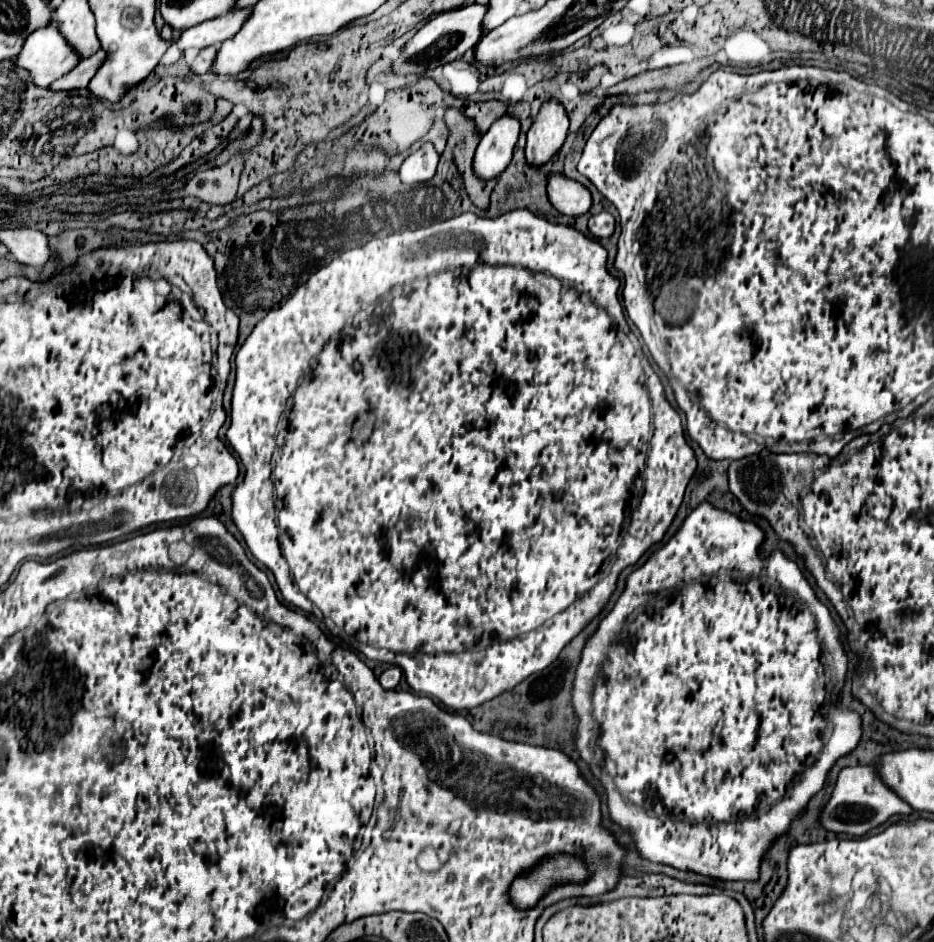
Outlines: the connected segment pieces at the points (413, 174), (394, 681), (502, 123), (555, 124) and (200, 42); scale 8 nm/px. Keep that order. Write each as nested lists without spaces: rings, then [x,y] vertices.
[[[426,142],[402,162],[400,178],[408,186],[426,182],[436,172],[436,166],[438,166],[438,152],[434,150],[434,146],[430,142]]]
[[[390,666],[390,668],[386,668],[382,672],[382,676],[378,680],[380,680],[380,686],[384,690],[394,690],[398,686],[398,682],[400,682],[400,676],[402,676],[402,670],[398,666]]]
[[[500,116],[500,120],[496,120],[492,128],[482,134],[474,158],[474,172],[482,180],[496,178],[504,172],[512,160],[512,150],[518,142],[518,134],[520,122],[516,116]]]
[[[556,98],[542,102],[540,112],[528,130],[526,160],[534,166],[546,164],[560,150],[566,134],[568,114],[564,106]]]
[[[234,8],[228,14],[218,16],[216,20],[208,20],[184,30],[178,40],[178,48],[184,52],[190,48],[200,50],[212,44],[222,44],[224,40],[228,40],[228,36],[234,36],[240,30],[240,24],[248,20],[248,12],[252,12],[252,8]]]

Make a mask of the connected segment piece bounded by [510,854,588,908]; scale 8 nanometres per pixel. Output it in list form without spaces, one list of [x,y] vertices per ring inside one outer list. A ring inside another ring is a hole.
[[[552,856],[536,866],[526,876],[518,876],[510,886],[510,898],[518,908],[532,908],[548,892],[552,884],[582,882],[588,878],[588,870],[574,856]]]

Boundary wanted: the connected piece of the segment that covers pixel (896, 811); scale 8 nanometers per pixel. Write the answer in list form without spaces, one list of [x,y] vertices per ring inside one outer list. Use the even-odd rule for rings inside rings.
[[[854,766],[844,768],[838,774],[838,782],[834,788],[834,794],[822,814],[822,826],[826,830],[834,830],[838,834],[850,834],[850,836],[862,836],[870,832],[872,828],[882,826],[892,816],[910,816],[914,810],[910,804],[906,804],[892,788],[888,788],[876,766]]]

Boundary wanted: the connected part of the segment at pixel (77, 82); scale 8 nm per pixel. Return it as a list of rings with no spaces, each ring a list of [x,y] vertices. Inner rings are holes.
[[[100,48],[96,54],[92,54],[90,58],[84,58],[84,60],[80,60],[78,62],[78,66],[76,68],[72,68],[68,74],[64,74],[60,80],[56,80],[56,82],[52,82],[52,90],[66,90],[66,92],[70,92],[70,90],[82,90],[82,88],[86,88],[88,86],[88,82],[92,80],[92,76],[98,72],[98,68],[102,66],[102,62],[104,62],[104,58],[106,58],[106,52]]]

